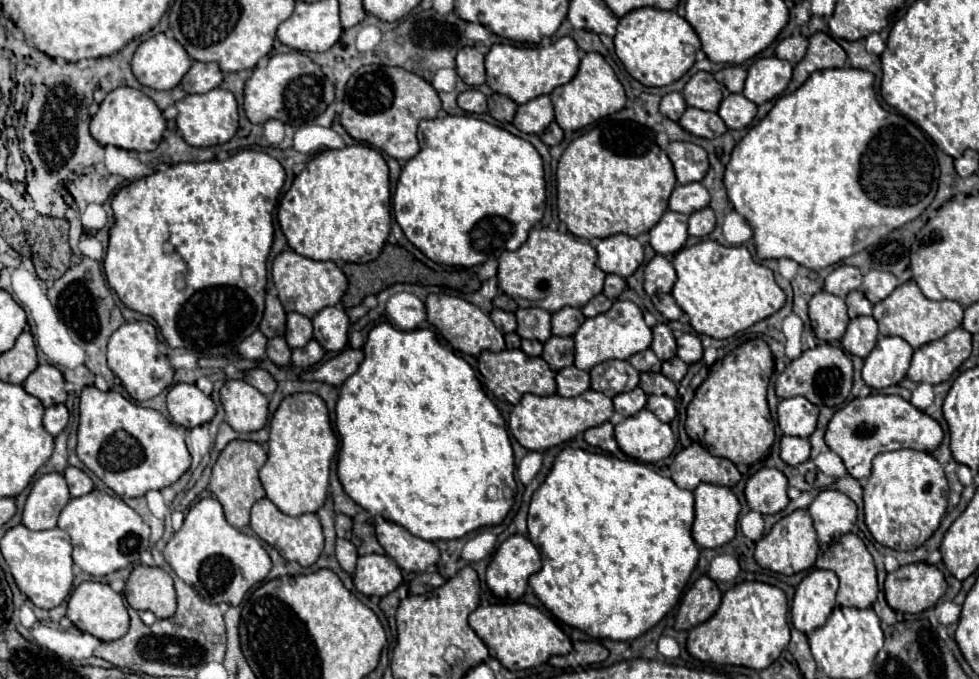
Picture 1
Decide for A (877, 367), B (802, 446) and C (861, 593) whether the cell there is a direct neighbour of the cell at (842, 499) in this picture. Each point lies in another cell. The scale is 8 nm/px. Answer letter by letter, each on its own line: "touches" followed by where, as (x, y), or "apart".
A: apart
B: apart
C: touches (838, 538)

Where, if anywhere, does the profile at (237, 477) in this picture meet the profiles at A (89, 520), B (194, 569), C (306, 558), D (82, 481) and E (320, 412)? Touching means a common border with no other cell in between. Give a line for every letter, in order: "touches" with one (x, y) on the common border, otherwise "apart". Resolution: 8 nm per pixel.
A: apart
B: touches (223, 512)
C: touches (252, 506)
D: apart
E: touches (260, 469)

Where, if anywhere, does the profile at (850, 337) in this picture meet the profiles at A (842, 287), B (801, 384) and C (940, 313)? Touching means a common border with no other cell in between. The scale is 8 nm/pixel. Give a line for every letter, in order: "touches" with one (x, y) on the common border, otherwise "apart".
A: apart
B: touches (843, 349)
C: touches (877, 324)

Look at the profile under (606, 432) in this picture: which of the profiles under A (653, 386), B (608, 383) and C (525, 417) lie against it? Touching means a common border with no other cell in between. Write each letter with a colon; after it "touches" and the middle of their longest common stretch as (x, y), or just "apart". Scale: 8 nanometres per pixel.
A: apart
B: apart
C: touches (597, 425)

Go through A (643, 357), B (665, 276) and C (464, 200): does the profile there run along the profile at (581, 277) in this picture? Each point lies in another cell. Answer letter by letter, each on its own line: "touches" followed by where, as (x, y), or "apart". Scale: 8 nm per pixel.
A: apart
B: apart
C: touches (520, 246)

